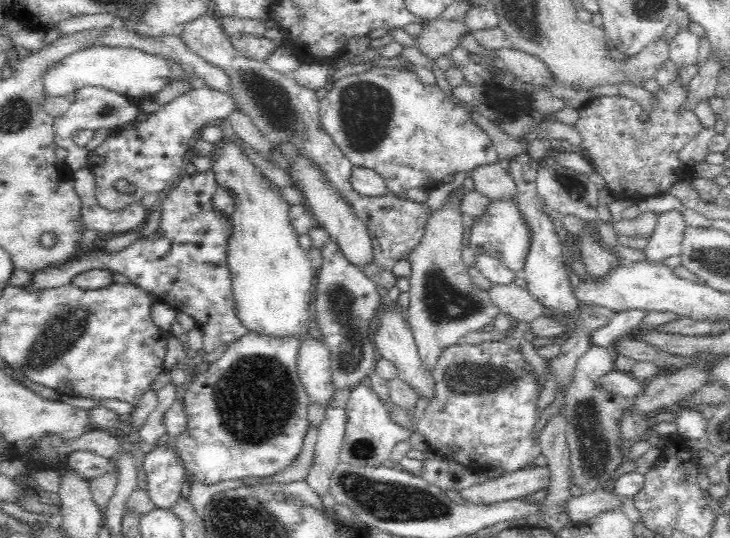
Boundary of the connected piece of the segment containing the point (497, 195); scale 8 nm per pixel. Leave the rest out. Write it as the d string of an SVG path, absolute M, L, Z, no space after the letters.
M502 163L475 168L471 173L475 190L491 201L514 203L517 193L512 177Z

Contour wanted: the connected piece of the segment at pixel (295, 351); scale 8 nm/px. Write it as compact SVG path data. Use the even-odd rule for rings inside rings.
M247 332L230 344L222 357L205 372L189 378L188 388L180 396L187 424L169 443L176 458L184 465L185 476L192 476L204 486L214 486L223 480L272 476L294 464L310 432L310 399L297 373L300 346L296 340L287 343L266 340Z

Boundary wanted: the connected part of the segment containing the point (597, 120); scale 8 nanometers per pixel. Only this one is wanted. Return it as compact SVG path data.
M677 76L677 80L670 81L666 85L660 85L660 90L656 90L656 92L652 93L654 100L652 100L652 106L648 106L648 108L645 108L641 102L636 102L636 100L626 98L625 96L616 95L594 97L586 105L578 109L579 119L575 125L581 134L581 143L582 146L584 146L585 154L593 165L594 170L604 177L604 180L607 182L606 187L611 190L614 196L630 198L633 200L647 199L650 198L650 196L664 196L665 194L670 194L670 188L672 188L672 186L680 186L680 184L686 184L688 180L694 180L692 167L698 162L694 162L694 164L684 164L684 162L680 160L680 151L688 144L688 142L694 140L703 128L702 122L696 117L693 108L690 107L690 104L687 104L689 96L690 88L686 88Z

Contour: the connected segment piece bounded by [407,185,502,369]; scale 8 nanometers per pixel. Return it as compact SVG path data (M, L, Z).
M463 185L454 188L445 196L428 221L427 233L422 242L412 251L412 276L410 278L410 306L407 325L412 330L420 357L433 369L440 356L448 348L462 342L468 333L481 331L492 325L500 314L500 308L492 301L492 296L480 290L468 275L468 268L462 262L464 242L464 222L462 222L463 200L470 192Z

